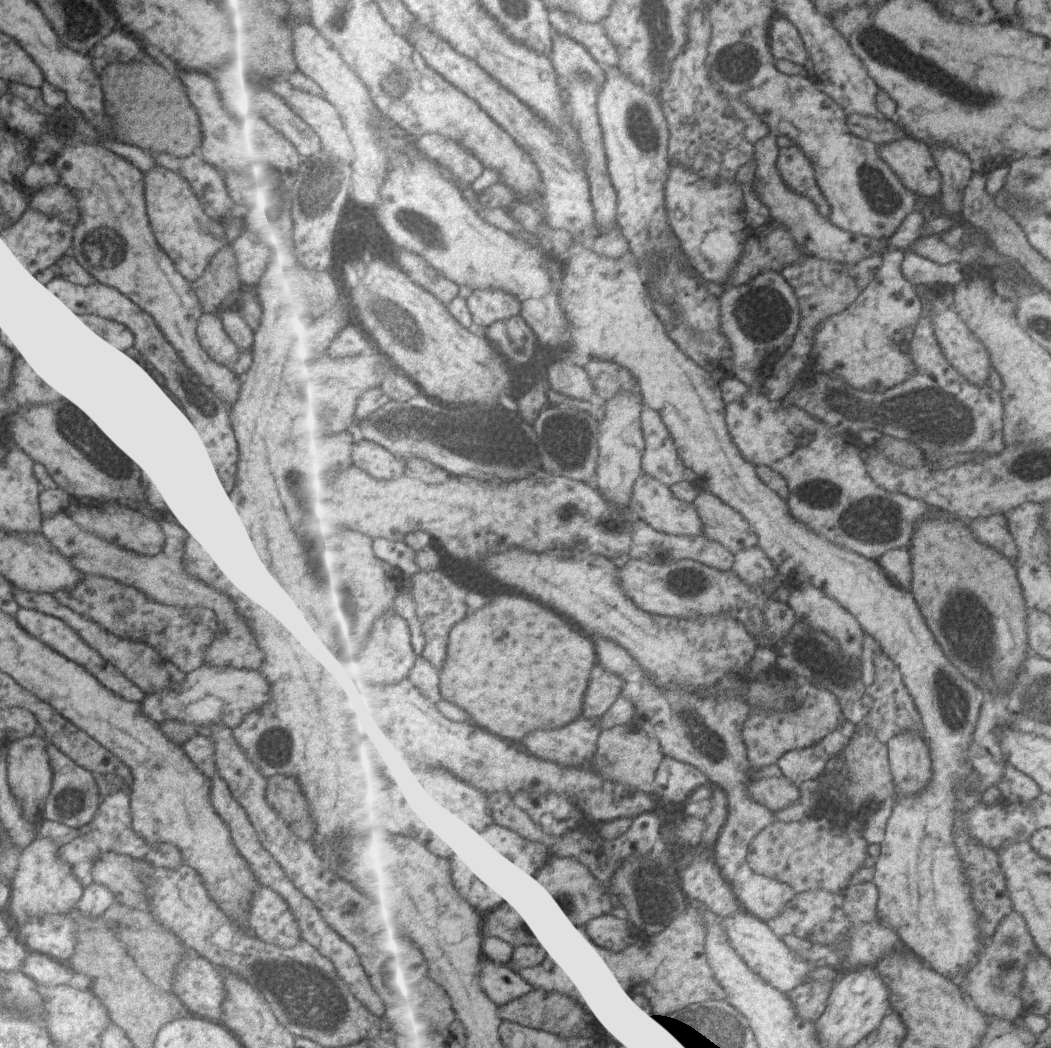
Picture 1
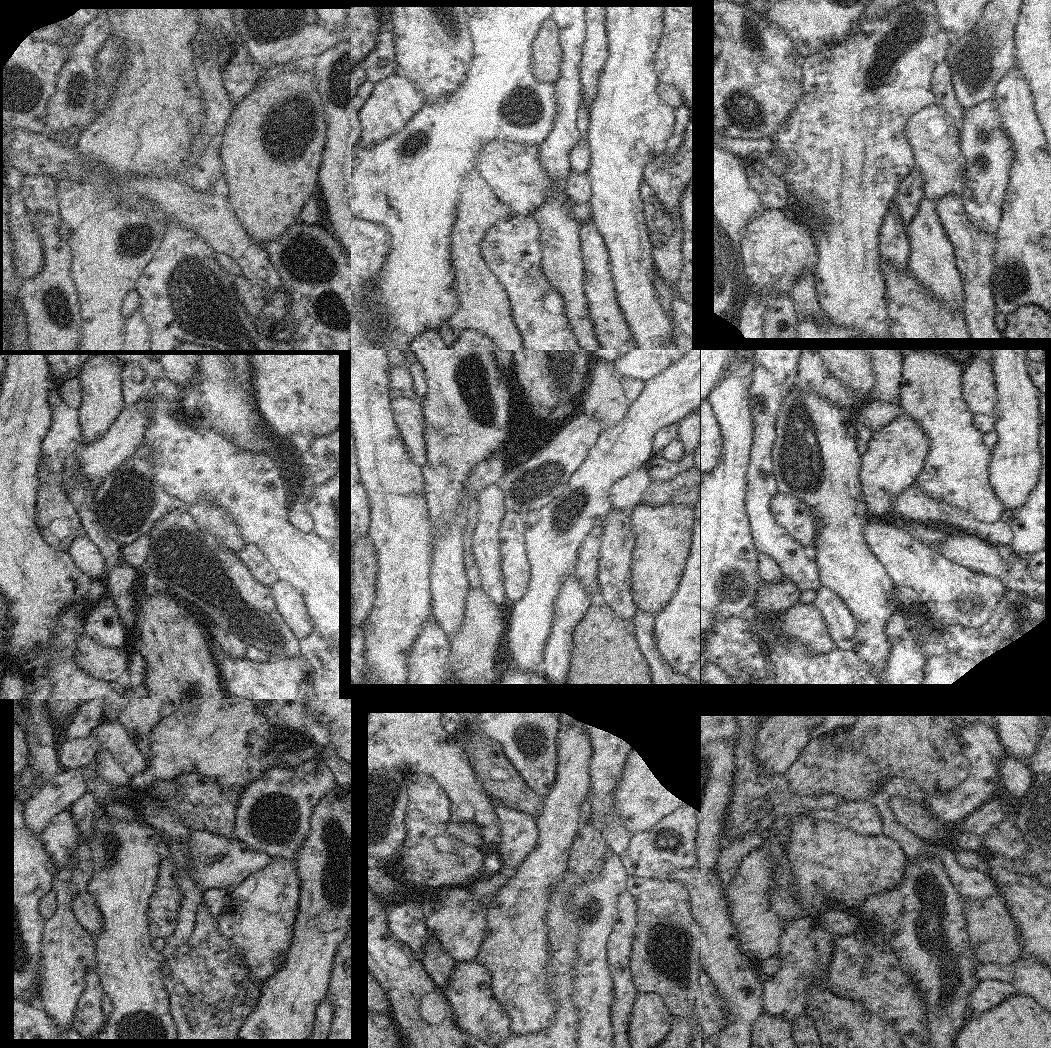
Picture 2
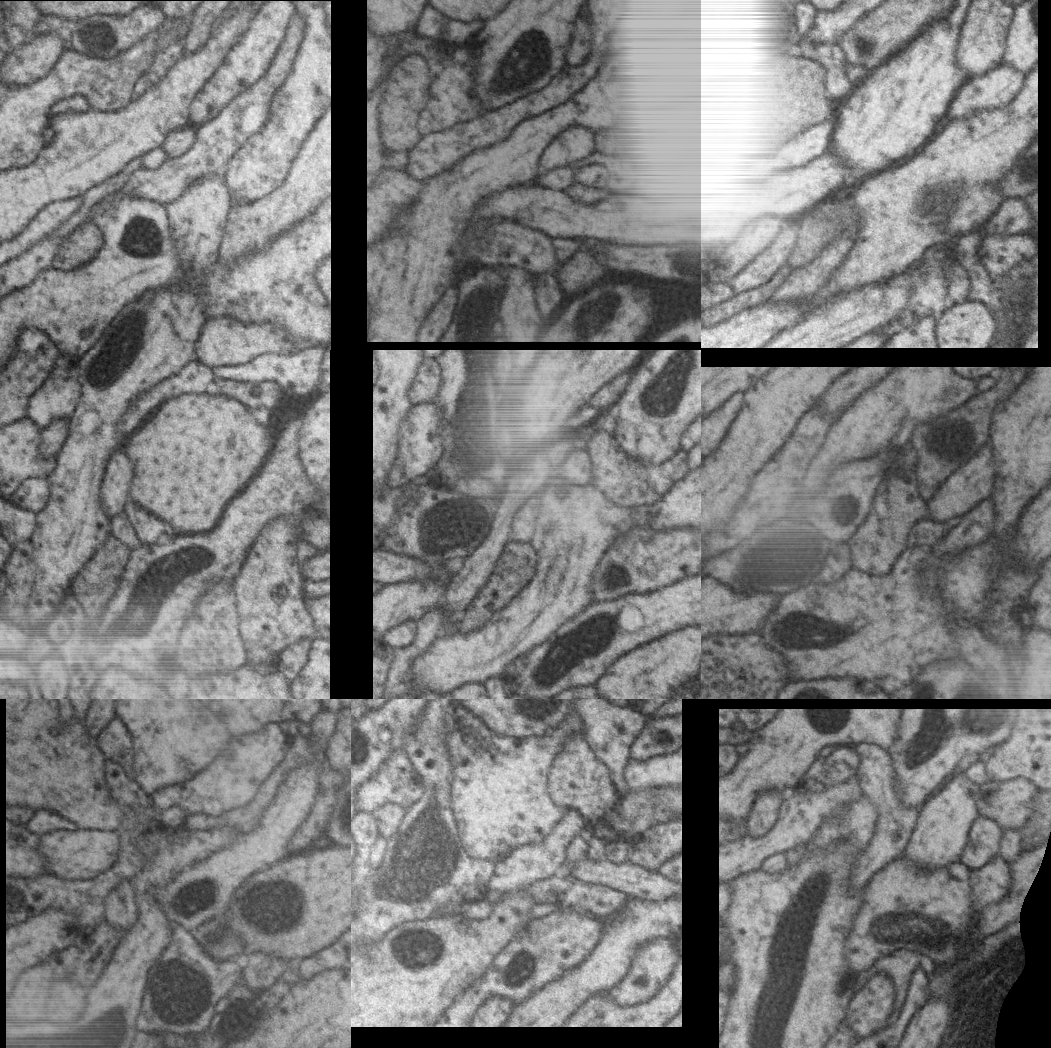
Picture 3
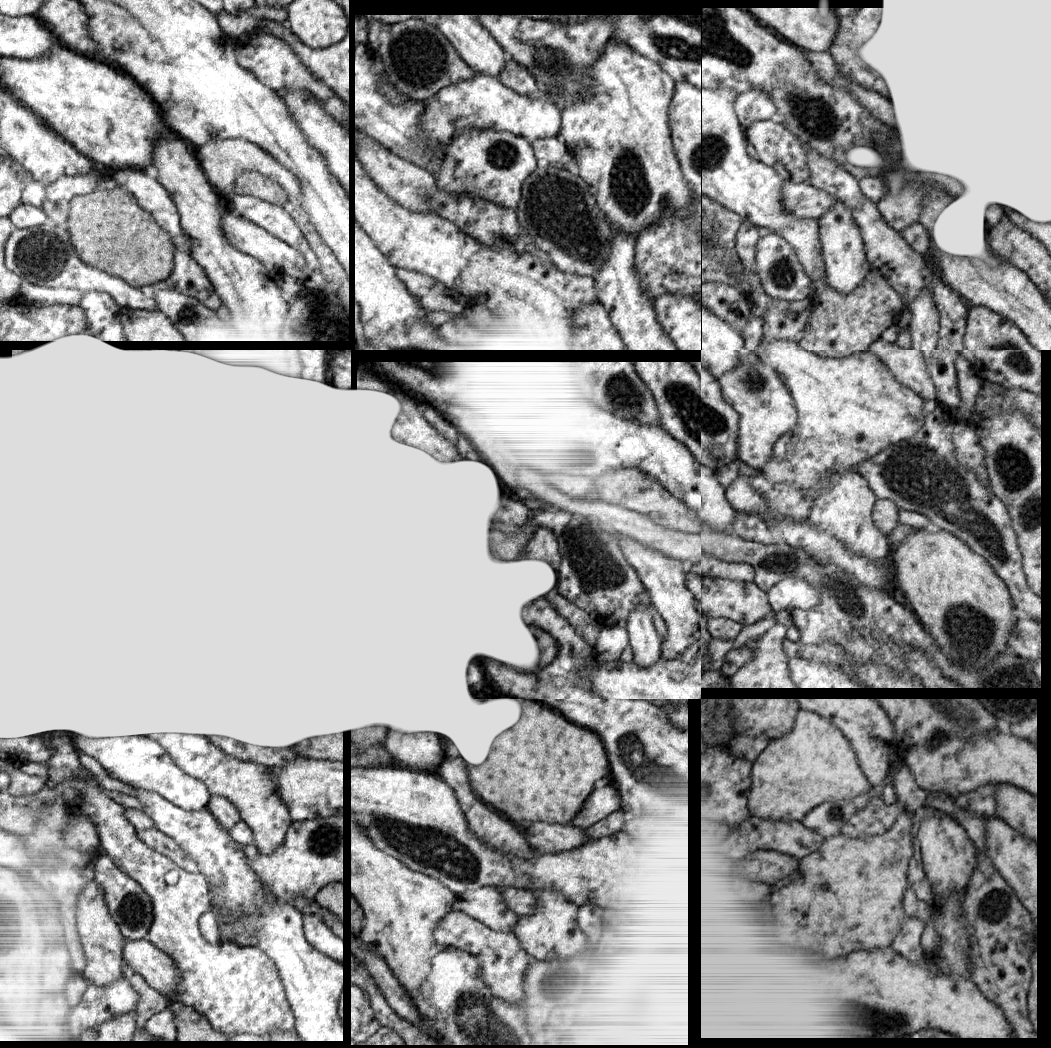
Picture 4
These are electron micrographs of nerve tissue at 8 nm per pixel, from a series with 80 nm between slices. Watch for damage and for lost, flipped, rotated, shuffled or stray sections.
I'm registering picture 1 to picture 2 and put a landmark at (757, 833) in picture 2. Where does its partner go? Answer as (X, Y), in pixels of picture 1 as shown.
(870, 689)

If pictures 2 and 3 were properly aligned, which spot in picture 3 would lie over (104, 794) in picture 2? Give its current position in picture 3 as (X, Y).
(620, 848)

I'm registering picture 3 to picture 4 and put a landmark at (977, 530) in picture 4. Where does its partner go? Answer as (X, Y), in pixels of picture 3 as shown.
(360, 904)

